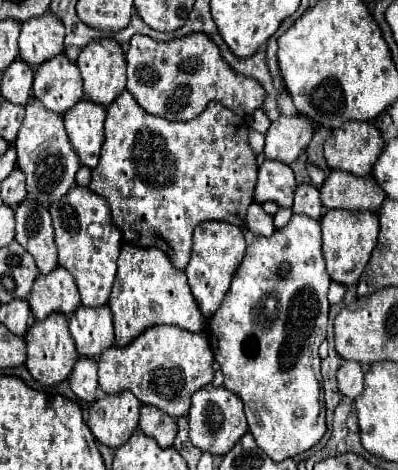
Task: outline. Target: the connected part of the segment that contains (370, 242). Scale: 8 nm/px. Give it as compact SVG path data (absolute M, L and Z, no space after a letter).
M328 211L322 219L322 253L326 269L332 281L342 285L354 285L378 241L378 217L376 213L354 213L354 211Z

